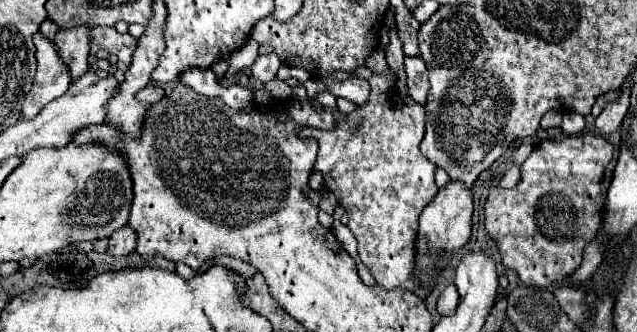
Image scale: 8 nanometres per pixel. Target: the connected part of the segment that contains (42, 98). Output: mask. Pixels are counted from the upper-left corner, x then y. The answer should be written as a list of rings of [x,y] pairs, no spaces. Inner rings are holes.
[[[35,35],[33,43],[37,47],[37,73],[23,103],[21,113],[25,119],[33,119],[49,101],[61,97],[71,83],[69,69],[59,59],[55,45],[41,35]]]

